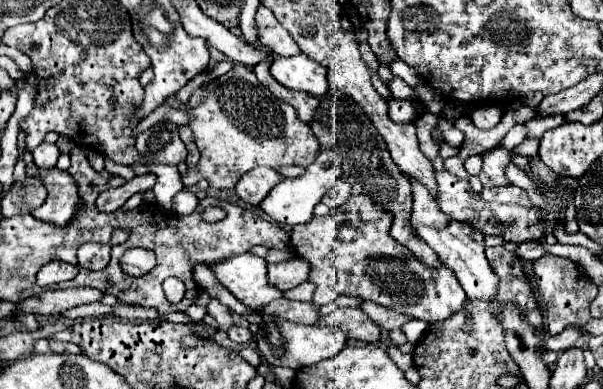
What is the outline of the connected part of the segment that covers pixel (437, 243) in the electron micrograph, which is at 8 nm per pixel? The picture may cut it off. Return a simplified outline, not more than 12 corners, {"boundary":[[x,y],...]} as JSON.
{"boundary":[[412,184],[412,228],[470,300],[498,300],[484,234]]}

